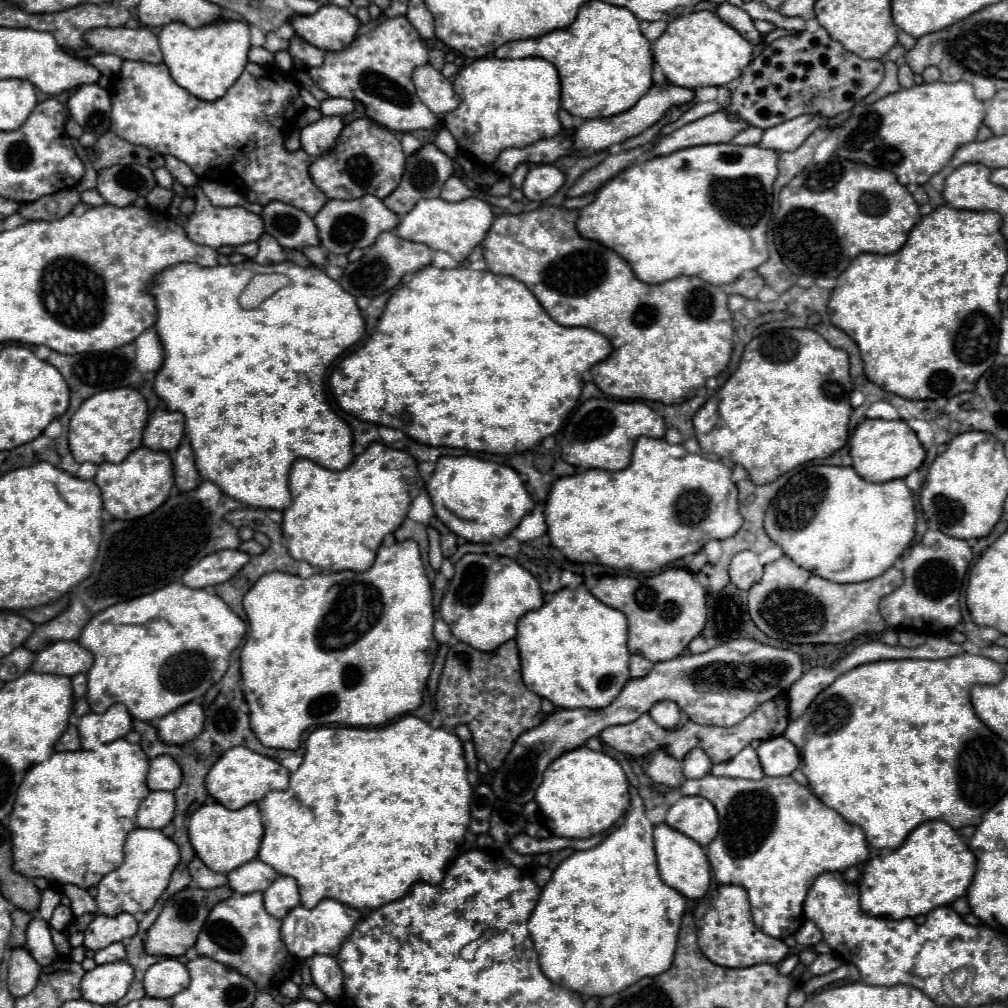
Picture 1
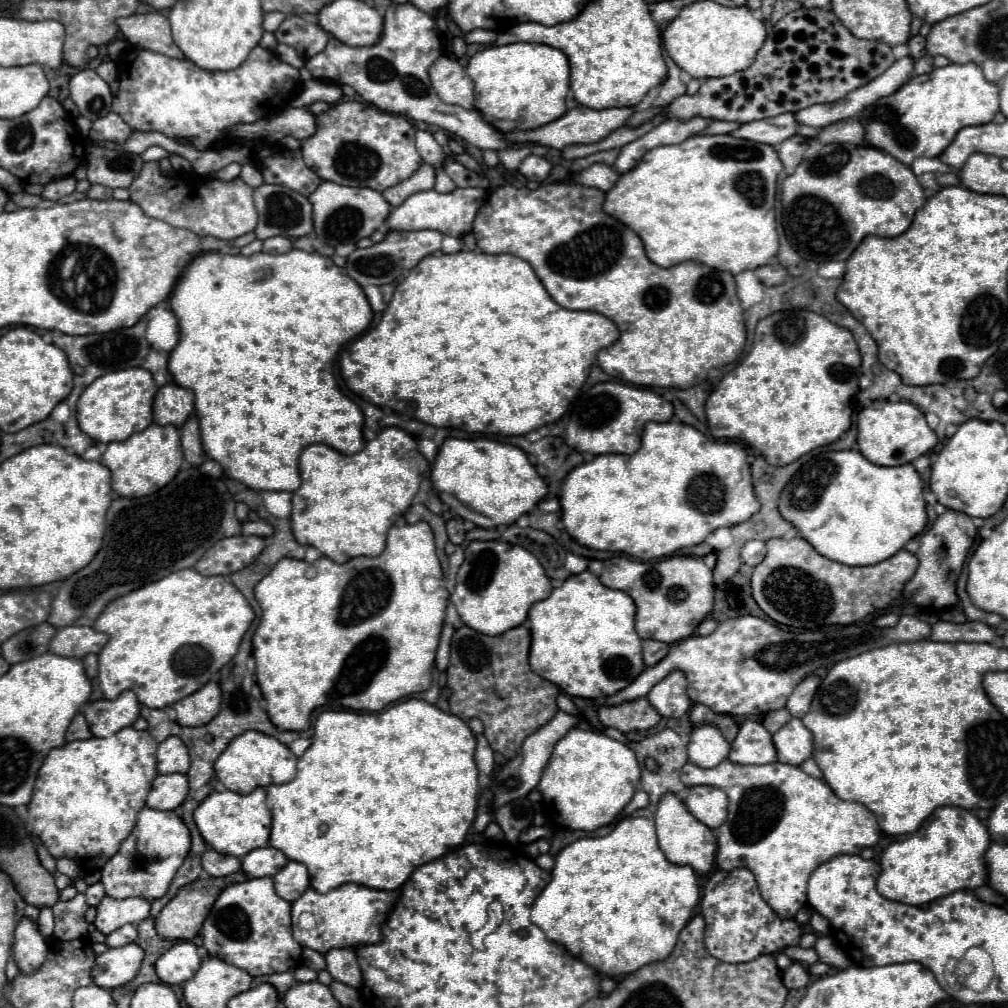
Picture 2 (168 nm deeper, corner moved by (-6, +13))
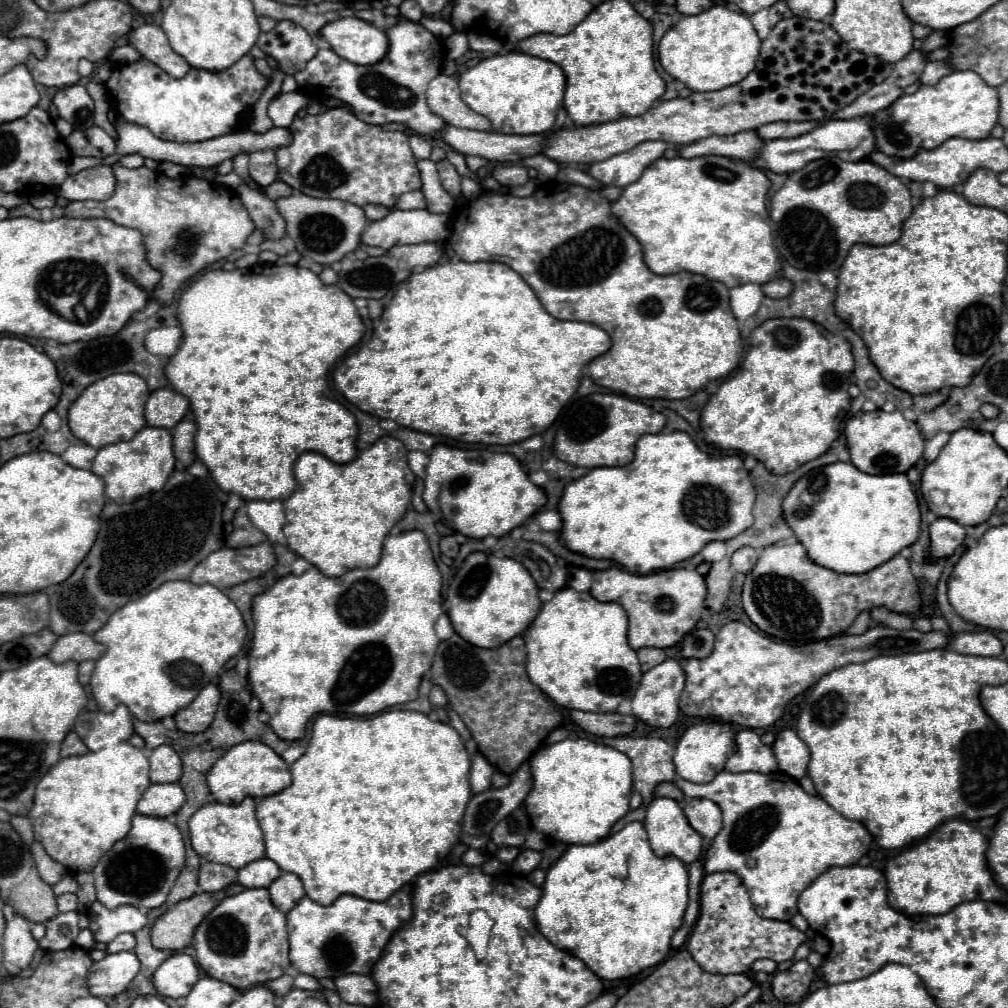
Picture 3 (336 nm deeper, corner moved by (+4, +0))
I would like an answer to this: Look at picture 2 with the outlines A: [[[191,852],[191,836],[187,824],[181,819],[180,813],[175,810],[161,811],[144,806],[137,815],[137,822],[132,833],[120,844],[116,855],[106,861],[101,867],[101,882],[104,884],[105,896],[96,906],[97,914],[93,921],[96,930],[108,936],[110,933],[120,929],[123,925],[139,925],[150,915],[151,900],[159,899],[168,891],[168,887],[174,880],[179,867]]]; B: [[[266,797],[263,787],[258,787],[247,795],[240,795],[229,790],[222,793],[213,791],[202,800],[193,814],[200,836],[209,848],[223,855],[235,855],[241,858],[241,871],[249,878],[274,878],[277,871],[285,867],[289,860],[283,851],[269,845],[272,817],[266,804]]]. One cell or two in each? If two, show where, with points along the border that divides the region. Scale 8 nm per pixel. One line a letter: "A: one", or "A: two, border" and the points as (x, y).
A: two, border (105, 895), (108, 894), (115, 898), (143, 896), (150, 900)
B: two, border (268, 845), (253, 848), (240, 857)

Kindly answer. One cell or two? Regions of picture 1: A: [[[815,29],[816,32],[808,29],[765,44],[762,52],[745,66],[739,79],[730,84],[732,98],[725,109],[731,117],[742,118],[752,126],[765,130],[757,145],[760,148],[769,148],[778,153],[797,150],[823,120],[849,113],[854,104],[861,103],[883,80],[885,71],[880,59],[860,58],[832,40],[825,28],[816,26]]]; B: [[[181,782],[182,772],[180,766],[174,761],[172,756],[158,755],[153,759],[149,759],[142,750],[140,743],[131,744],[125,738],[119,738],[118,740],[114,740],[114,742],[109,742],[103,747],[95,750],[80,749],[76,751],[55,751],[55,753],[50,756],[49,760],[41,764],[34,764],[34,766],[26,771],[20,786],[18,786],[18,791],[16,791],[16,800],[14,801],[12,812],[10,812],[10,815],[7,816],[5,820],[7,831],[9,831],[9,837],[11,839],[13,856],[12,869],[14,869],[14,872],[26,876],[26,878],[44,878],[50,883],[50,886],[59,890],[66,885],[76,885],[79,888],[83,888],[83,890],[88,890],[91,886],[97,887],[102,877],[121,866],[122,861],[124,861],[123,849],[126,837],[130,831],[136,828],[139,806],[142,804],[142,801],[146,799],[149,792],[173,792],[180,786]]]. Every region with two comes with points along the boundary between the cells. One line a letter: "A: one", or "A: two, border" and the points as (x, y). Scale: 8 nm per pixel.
A: two, border (823, 119), (817, 113), (802, 113), (765, 130)
B: two, border (149, 759), (146, 784), (151, 790)

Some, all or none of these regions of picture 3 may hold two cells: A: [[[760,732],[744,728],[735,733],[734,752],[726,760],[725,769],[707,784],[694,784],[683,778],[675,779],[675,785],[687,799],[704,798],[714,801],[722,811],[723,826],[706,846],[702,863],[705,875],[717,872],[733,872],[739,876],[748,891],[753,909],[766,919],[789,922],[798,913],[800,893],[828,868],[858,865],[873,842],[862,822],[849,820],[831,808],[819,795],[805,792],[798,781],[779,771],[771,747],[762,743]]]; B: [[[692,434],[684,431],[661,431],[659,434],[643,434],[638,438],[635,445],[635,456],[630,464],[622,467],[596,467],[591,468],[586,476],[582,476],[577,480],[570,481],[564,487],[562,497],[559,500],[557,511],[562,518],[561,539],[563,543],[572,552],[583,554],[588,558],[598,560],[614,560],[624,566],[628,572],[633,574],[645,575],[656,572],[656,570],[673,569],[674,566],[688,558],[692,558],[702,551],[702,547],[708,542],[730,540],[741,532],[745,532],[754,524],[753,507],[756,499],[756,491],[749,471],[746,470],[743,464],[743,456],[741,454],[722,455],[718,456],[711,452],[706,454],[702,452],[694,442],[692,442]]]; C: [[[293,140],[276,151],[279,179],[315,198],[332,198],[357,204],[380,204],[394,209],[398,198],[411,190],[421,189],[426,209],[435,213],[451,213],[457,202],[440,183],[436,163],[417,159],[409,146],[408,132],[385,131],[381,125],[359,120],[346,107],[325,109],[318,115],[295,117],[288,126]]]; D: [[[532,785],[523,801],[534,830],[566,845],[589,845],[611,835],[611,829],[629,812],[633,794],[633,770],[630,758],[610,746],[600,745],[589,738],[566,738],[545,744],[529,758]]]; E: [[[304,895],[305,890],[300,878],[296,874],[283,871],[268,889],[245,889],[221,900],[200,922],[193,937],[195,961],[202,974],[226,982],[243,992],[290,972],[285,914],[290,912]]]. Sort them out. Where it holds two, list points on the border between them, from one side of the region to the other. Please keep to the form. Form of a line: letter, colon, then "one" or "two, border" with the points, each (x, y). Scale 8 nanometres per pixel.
A: two, border (724, 769), (733, 772), (758, 771), (760, 773), (769, 773), (771, 771), (778, 771)
B: one
C: two, border (417, 159), (415, 165), (420, 178), (421, 188)
D: one
E: two, border (267, 889), (271, 902), (284, 914)

